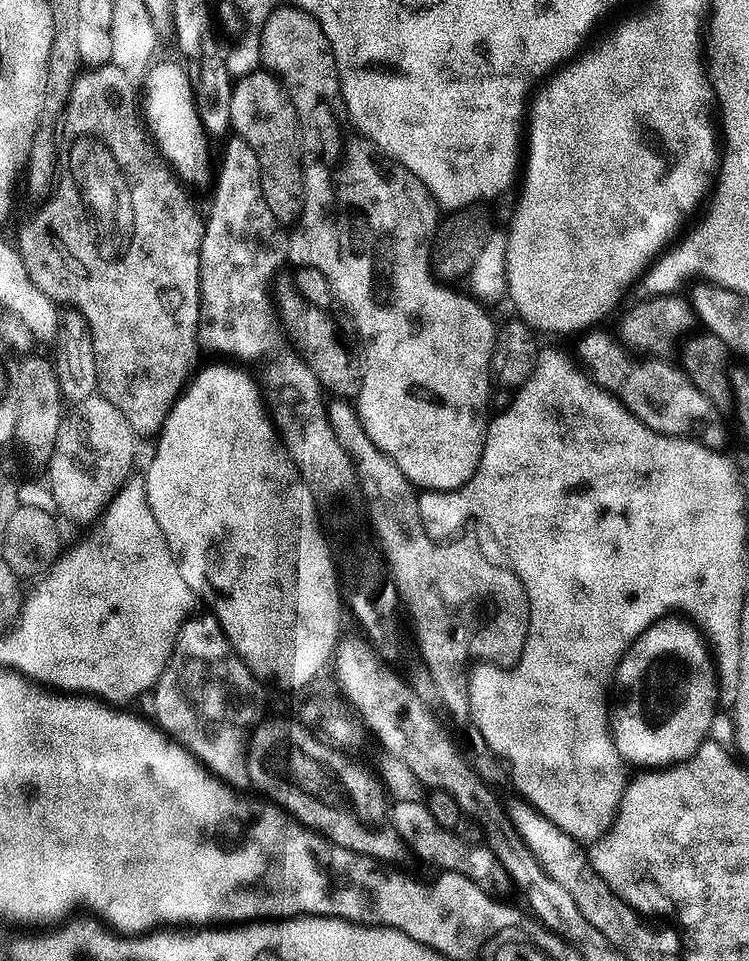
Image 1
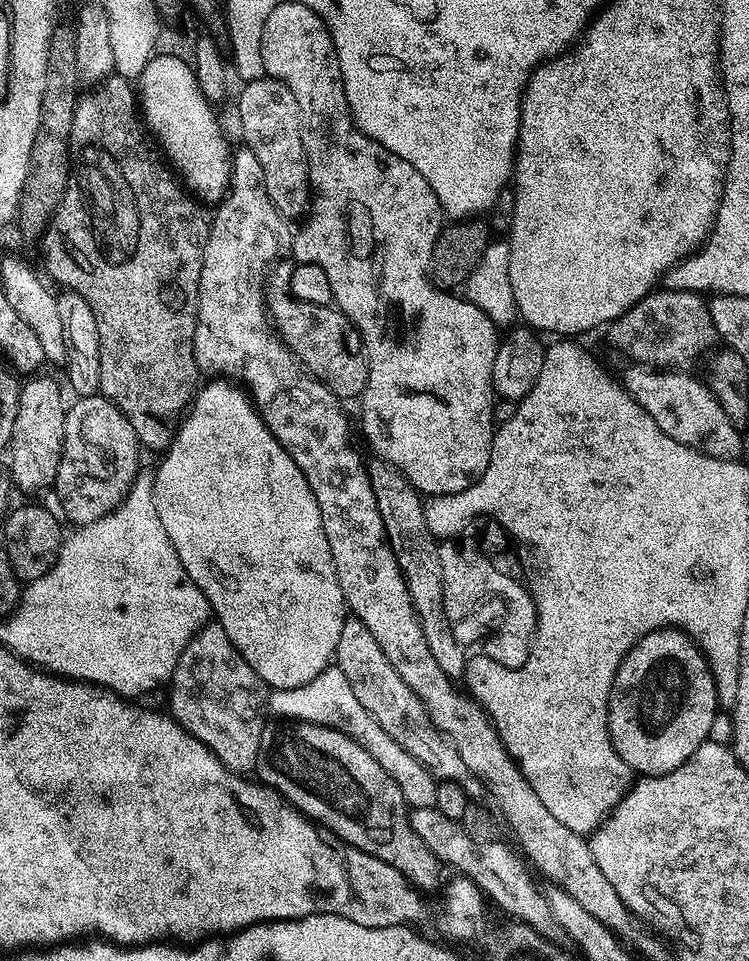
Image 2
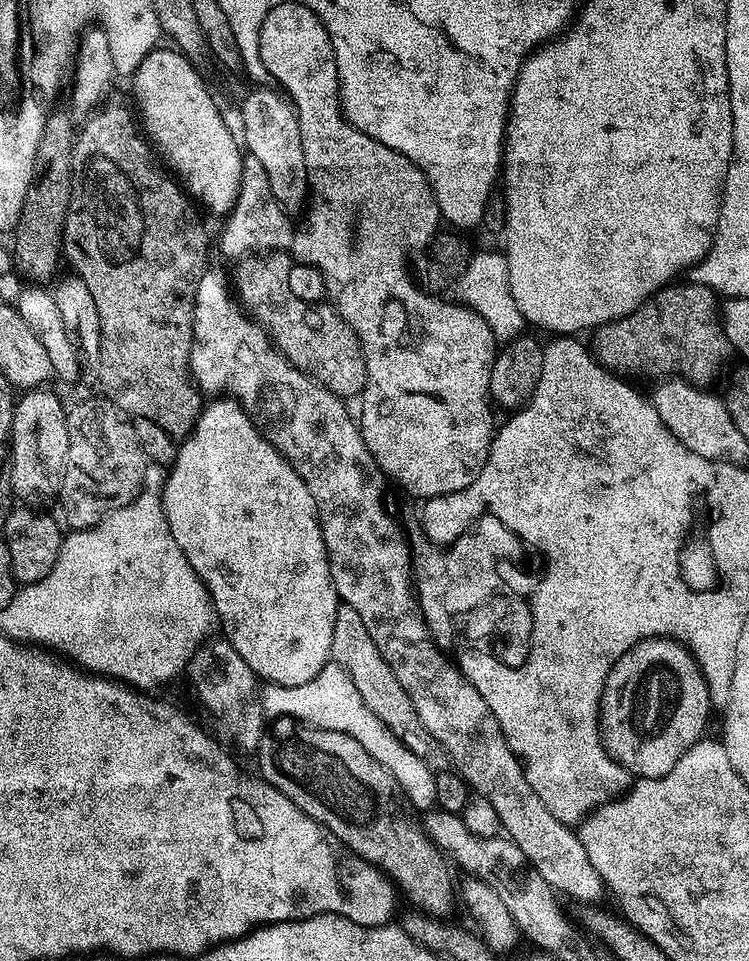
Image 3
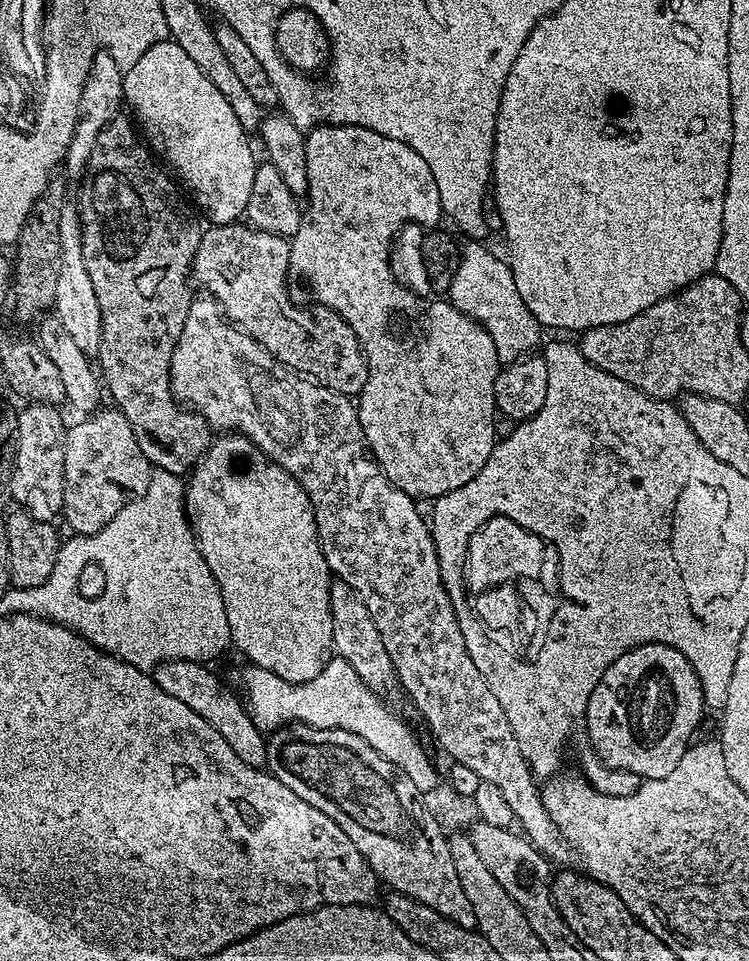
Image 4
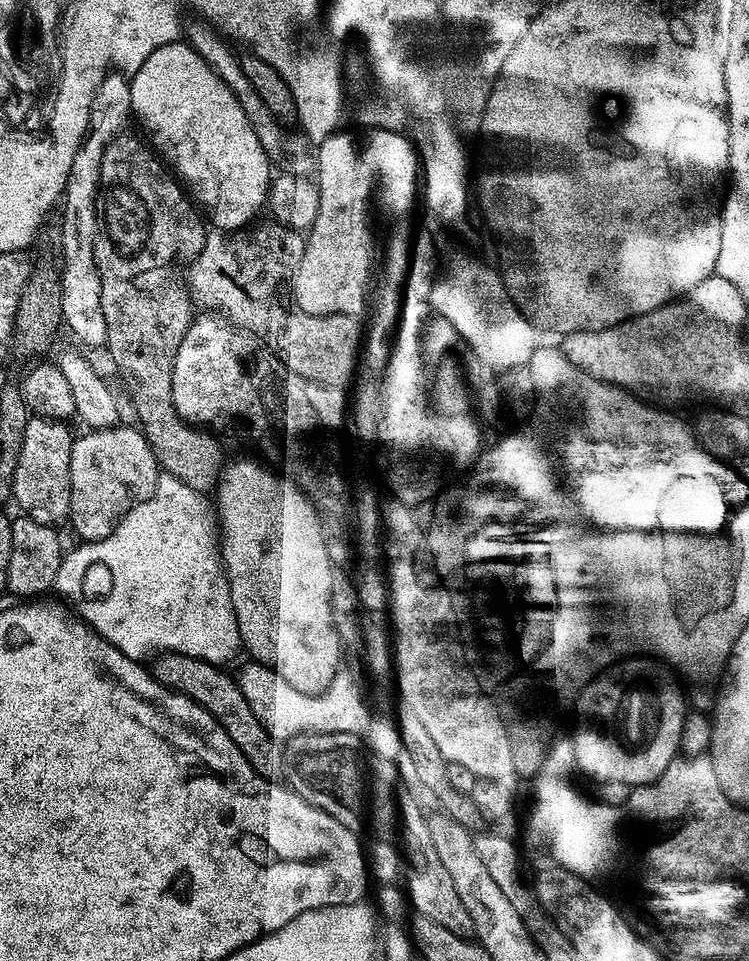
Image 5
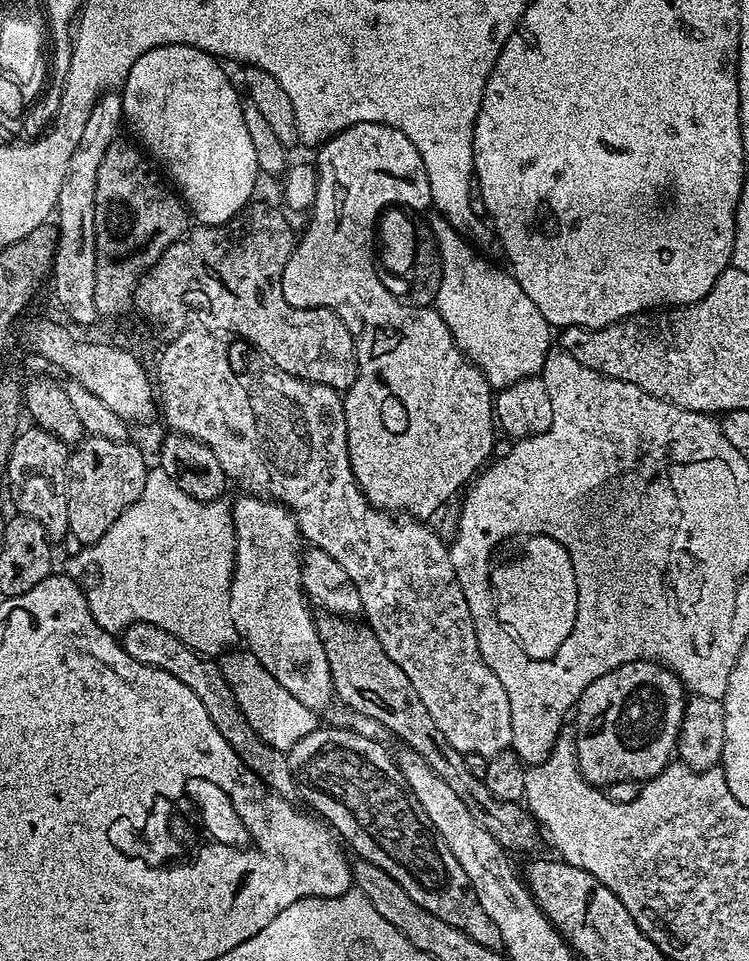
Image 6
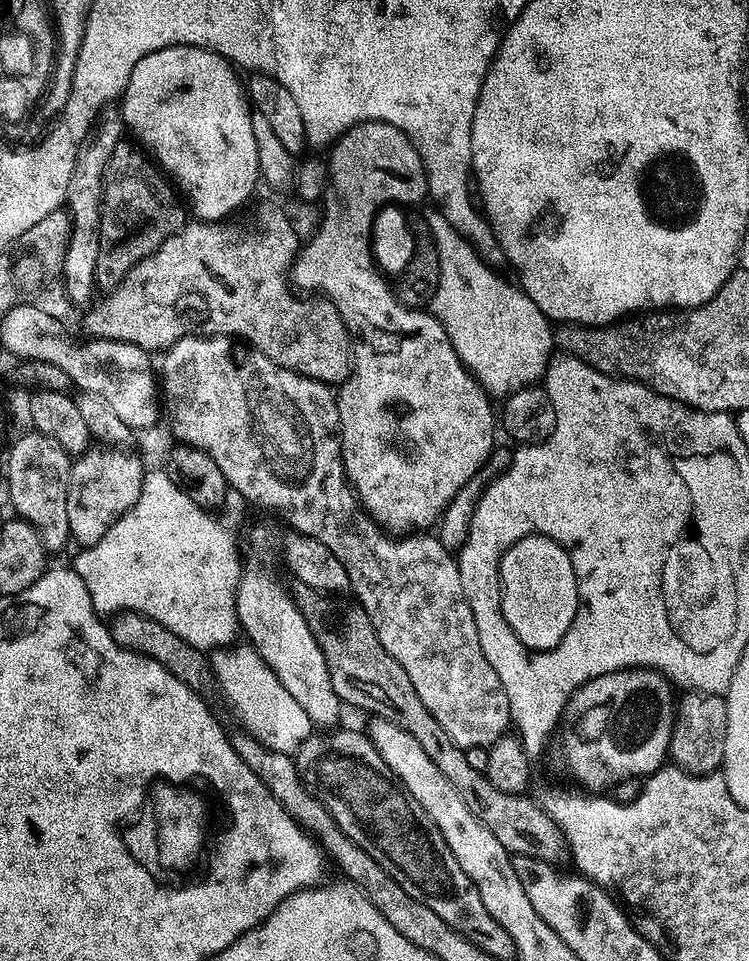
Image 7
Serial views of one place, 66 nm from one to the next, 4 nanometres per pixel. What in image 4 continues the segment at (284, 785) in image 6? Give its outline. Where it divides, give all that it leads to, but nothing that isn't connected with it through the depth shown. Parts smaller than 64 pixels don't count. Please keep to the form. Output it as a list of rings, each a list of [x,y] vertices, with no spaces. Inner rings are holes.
[[[167,660],[154,669],[154,679],[156,685],[170,694],[170,698],[186,702],[186,706],[206,718],[206,722],[210,722],[210,726],[214,726],[214,730],[218,730],[218,734],[222,734],[222,738],[230,742],[242,762],[246,762],[251,768],[263,769],[269,760],[268,744],[260,737],[261,729],[253,720],[251,711],[242,703],[241,697],[239,700],[234,693],[227,692],[223,682],[216,680],[215,674],[208,668],[211,667],[199,660]]]

